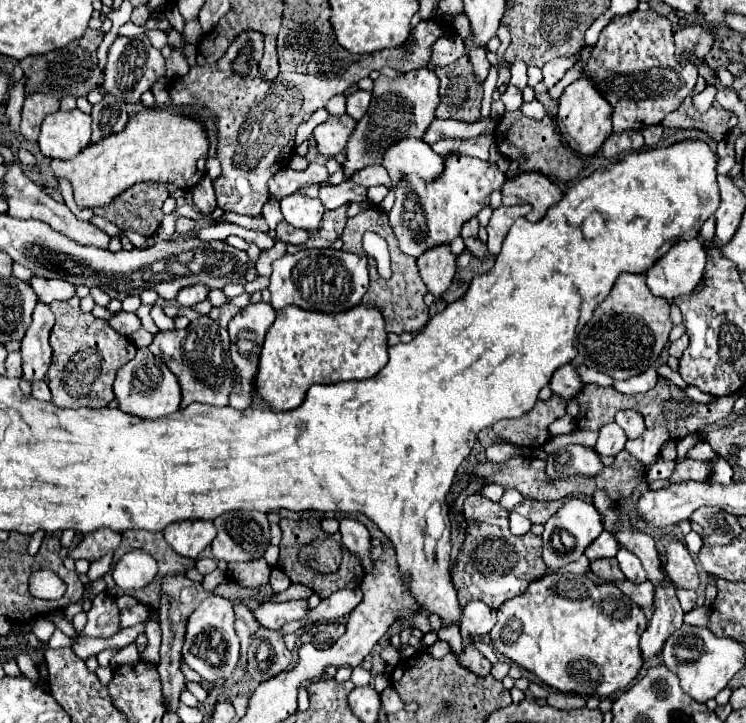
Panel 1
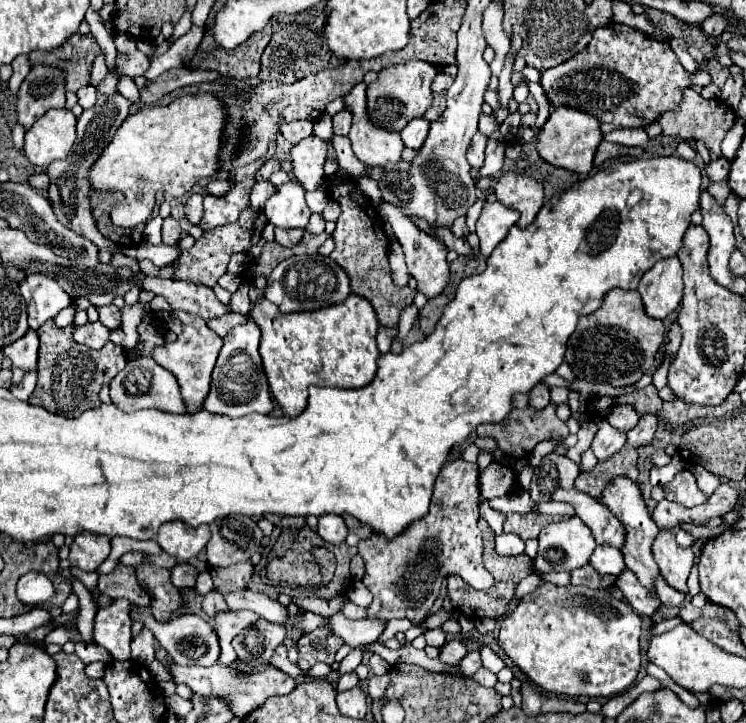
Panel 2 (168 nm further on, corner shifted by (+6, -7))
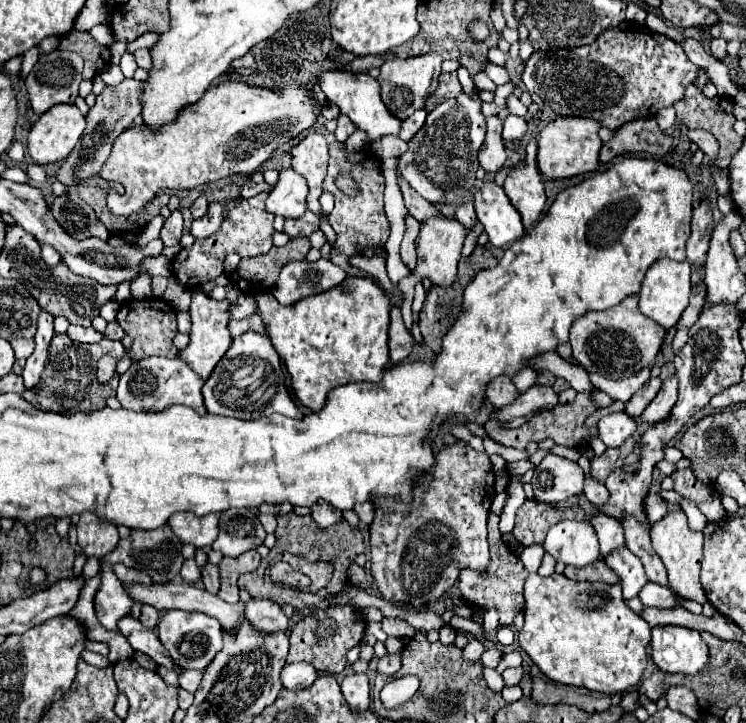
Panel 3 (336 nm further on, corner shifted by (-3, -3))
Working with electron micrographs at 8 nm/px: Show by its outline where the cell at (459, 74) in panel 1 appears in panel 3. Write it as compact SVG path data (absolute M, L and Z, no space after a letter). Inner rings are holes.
M442 73L438 87L436 87L436 91L426 99L424 109L426 109L426 111L432 111L438 103L442 103L442 101L446 101L446 99L454 99L454 97L458 97L460 93L462 93L462 85L460 85L456 73Z

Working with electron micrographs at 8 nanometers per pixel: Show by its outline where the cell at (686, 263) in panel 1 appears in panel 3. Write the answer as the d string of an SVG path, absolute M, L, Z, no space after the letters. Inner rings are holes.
M662 259L650 267L650 271L644 277L644 285L640 291L640 311L656 321L664 329L676 327L682 311L688 307L688 297L690 297L690 263L678 263L672 259Z

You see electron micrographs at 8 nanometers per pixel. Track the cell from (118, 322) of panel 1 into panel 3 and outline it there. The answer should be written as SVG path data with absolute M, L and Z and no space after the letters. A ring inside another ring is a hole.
M70 325L66 335L74 343L98 343L98 339L104 339L104 333L98 333L92 327L78 327L78 325Z

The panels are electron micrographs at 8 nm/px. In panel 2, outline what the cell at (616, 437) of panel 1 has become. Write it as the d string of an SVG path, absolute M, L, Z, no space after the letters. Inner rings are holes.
M601 419L601 421L599 421L599 431L597 431L597 435L595 435L595 439L593 439L593 445L591 445L595 457L597 457L599 461L605 461L605 459L609 459L613 453L617 453L623 445L625 445L625 433L613 429L613 427L607 423L607 419Z

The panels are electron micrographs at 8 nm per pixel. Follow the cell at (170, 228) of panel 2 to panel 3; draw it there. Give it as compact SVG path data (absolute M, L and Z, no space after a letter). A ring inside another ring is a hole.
M172 211L172 215L164 221L164 227L160 231L160 239L166 247L170 245L178 245L180 237L182 237L182 227L184 227L184 221L182 221L182 213L180 211Z

